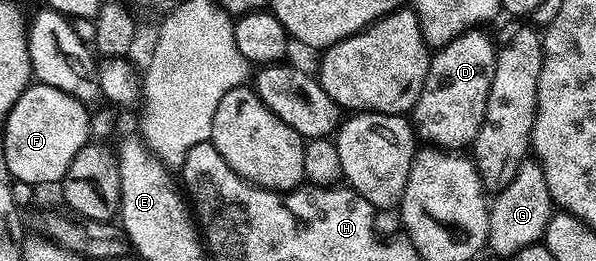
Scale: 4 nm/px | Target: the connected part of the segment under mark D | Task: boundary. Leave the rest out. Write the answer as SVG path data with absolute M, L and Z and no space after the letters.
M484 32L459 34L448 45L431 55L422 92L410 111L412 128L421 143L445 152L460 152L471 147L486 116L490 84L494 84L497 43Z

